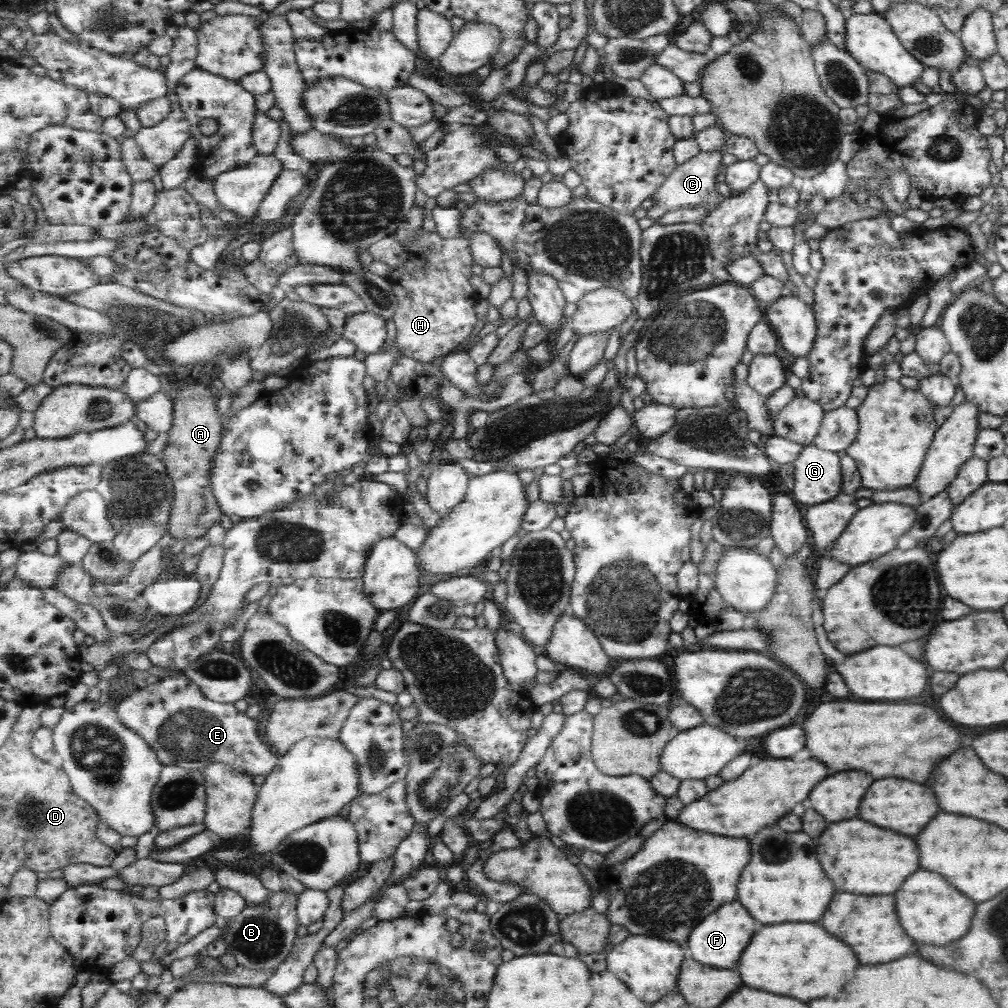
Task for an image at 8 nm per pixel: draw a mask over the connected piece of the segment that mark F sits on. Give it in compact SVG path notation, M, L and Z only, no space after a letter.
M736 900L721 905L709 920L701 920L701 924L692 930L687 942L689 956L701 962L701 964L715 968L733 968L739 960L741 950L749 942L751 932L755 930L755 918L747 914L744 905Z

